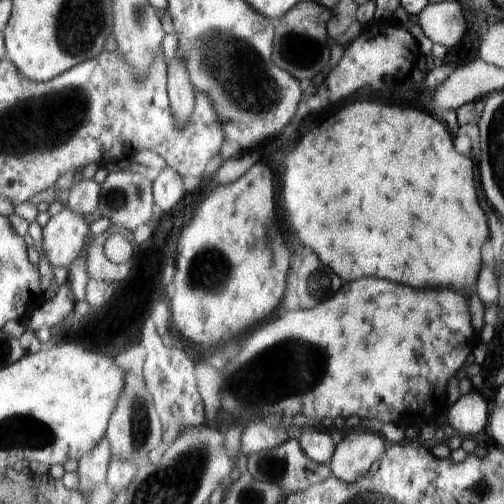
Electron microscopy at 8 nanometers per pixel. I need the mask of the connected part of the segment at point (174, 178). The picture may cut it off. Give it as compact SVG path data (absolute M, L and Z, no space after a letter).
M170 166L154 182L155 200L164 211L173 211L188 194L183 176Z

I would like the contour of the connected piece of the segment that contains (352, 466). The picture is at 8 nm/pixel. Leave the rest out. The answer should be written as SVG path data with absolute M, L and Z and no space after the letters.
M356 429L344 430L329 467L337 479L354 483L368 474L384 448L383 438Z

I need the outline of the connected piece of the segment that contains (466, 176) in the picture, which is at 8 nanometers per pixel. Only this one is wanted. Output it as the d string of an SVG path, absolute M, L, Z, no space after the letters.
M352 102L346 104L344 108L338 110L338 114L330 116L326 122L322 122L316 130L308 132L298 146L288 154L286 160L286 174L284 174L284 200L290 212L292 226L304 246L310 246L318 258L330 266L338 276L342 276L344 282L370 276L370 278L380 278L380 272L386 280L398 280L408 286L416 288L446 288L452 284L456 290L468 292L480 272L482 266L482 246L488 242L488 220L478 204L478 192L474 184L474 164L470 158L458 154L452 146L452 138L446 130L446 126L436 120L434 116L414 110L414 108L398 108L398 106L384 106L378 102Z

